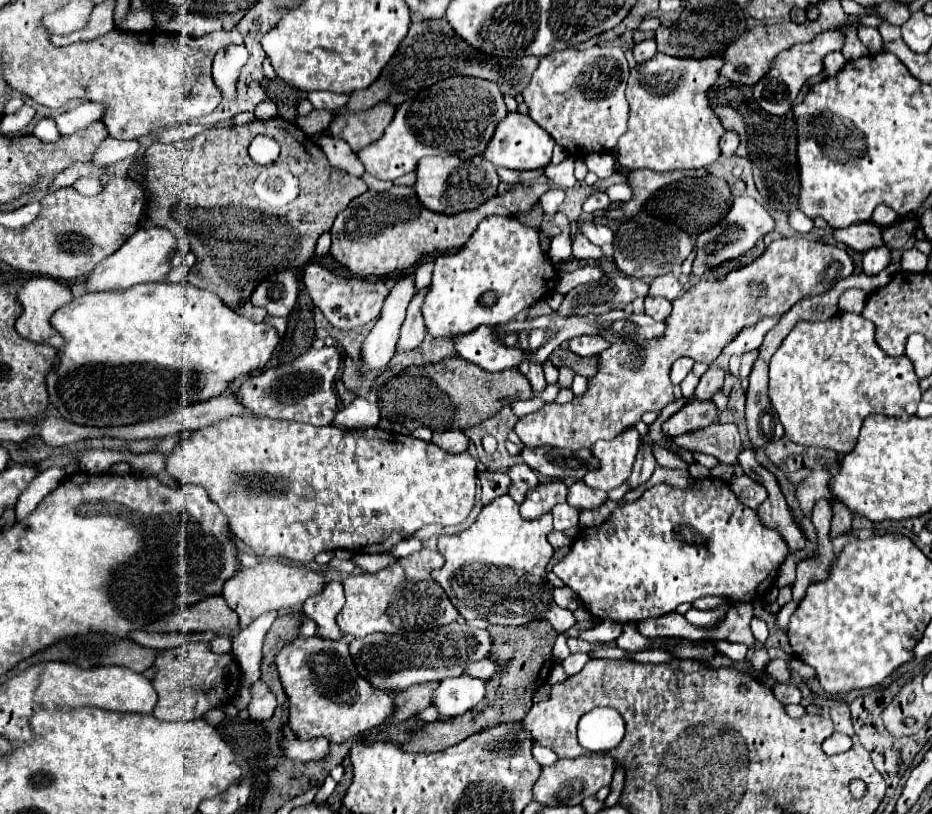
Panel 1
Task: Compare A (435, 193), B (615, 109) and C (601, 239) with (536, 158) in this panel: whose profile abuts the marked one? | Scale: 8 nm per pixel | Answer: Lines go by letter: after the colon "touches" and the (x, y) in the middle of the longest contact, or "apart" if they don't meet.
A: touches (488, 162)
B: touches (542, 128)
C: apart

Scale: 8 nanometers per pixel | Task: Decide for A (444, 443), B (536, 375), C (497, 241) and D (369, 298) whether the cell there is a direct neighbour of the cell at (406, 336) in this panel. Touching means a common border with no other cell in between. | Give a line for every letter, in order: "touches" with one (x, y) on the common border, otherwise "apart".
A: apart
B: apart
C: touches (420, 311)
D: apart

